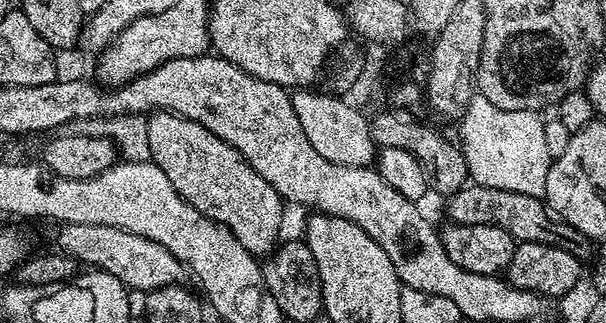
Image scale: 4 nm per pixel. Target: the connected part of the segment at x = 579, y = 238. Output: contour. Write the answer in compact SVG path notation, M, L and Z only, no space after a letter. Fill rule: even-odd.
M469 183L457 193L447 198L448 213L457 225L493 225L502 227L517 242L541 241L544 245L553 245L559 249L570 251L576 257L587 258L589 238L582 231L561 221L541 198L526 195L518 191L506 191L498 187L486 187Z

